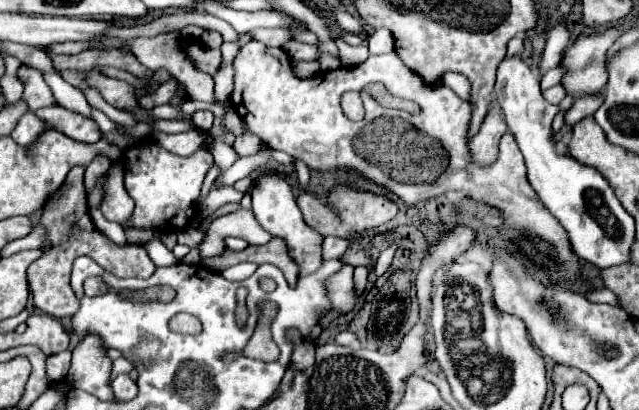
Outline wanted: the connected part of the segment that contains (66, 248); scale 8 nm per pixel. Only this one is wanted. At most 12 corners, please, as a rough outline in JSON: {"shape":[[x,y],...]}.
{"shape":[[83,166],[45,204],[43,256],[27,270],[35,306],[73,316],[77,256],[117,278],[156,270],[143,244],[119,246],[89,216]]}

